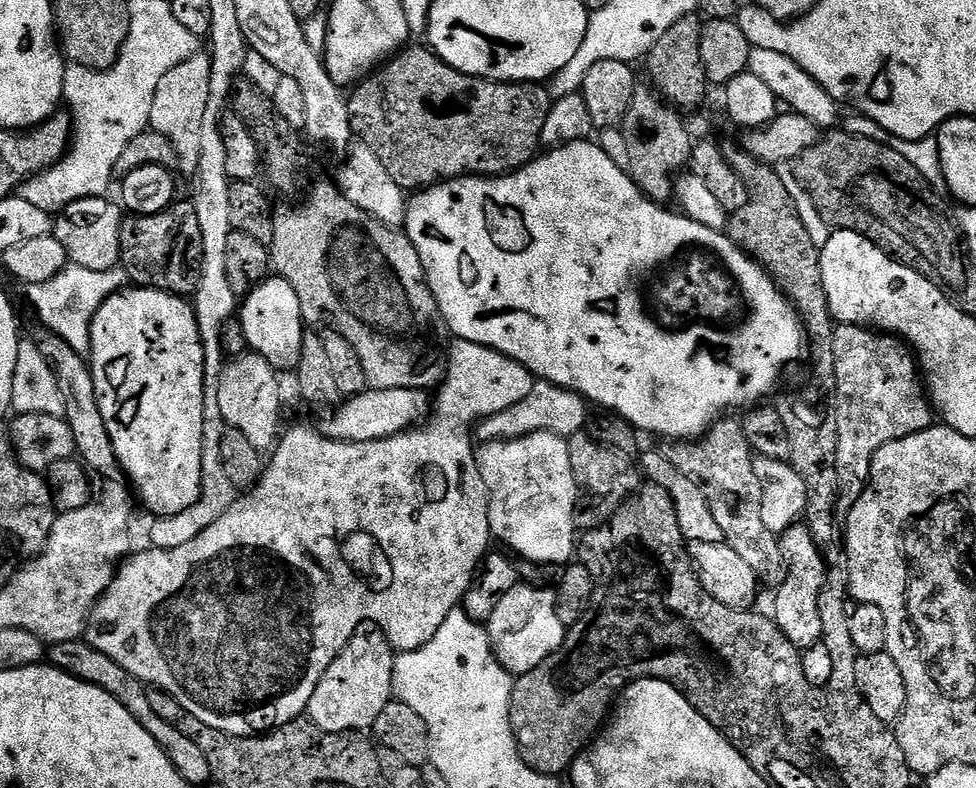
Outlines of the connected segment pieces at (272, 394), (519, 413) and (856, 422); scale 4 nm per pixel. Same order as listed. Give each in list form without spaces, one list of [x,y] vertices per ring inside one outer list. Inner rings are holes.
[[[251,350],[245,351],[245,353],[245,356],[240,356],[237,360],[229,359],[224,367],[220,369],[218,373],[220,389],[216,392],[216,408],[220,411],[221,418],[225,420],[223,423],[229,428],[238,430],[238,434],[243,434],[250,441],[250,446],[268,450],[277,443],[278,437],[282,432],[282,427],[280,428],[281,377],[276,369],[270,366],[270,362],[266,362],[266,358],[257,356]]]
[[[536,380],[530,394],[526,394],[526,398],[522,398],[522,402],[510,406],[510,410],[502,410],[498,414],[480,421],[478,425],[480,440],[484,442],[513,440],[535,432],[549,432],[567,438],[576,432],[585,431],[590,419],[588,408],[590,409],[589,401],[579,396],[577,392],[571,392],[562,386],[554,386],[545,380]]]
[[[836,324],[832,329],[832,353],[836,359],[834,419],[838,434],[838,504],[847,510],[857,496],[864,493],[873,454],[890,442],[933,427],[934,408],[926,395],[911,347],[895,335],[859,324]]]

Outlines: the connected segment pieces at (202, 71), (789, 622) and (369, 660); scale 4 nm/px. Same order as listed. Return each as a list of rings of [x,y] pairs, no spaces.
[[[201,50],[189,60],[183,60],[181,64],[175,64],[169,72],[158,82],[158,90],[154,90],[154,106],[150,106],[150,128],[158,134],[166,134],[178,150],[180,159],[179,171],[185,172],[186,177],[192,178],[198,170],[198,157],[202,154],[202,122],[206,118],[206,106],[210,102],[210,74],[212,57],[207,51]]]
[[[793,526],[779,537],[780,553],[784,559],[784,580],[780,583],[776,596],[776,613],[774,619],[777,626],[786,634],[788,641],[795,648],[805,649],[821,643],[820,634],[820,591],[826,575],[825,557],[822,549],[814,542],[807,527]]]
[[[371,622],[358,626],[358,630],[354,630],[350,642],[346,642],[346,646],[340,651],[338,658],[334,658],[334,662],[330,662],[330,666],[322,674],[318,686],[314,686],[314,694],[310,694],[308,703],[307,719],[324,732],[363,733],[365,730],[371,730],[374,721],[378,719],[378,714],[382,714],[382,710],[386,710],[386,706],[391,704],[394,699],[392,679],[394,678],[396,657],[397,653],[380,627]]]

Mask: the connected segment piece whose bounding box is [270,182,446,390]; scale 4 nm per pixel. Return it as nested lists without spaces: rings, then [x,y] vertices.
[[[335,183],[320,184],[315,188],[316,185],[307,193],[304,208],[291,208],[288,205],[291,203],[284,202],[272,213],[274,238],[270,245],[270,264],[275,275],[283,276],[290,286],[294,286],[294,294],[298,294],[302,314],[309,325],[328,324],[324,326],[356,345],[369,388],[435,389],[444,379],[446,352],[436,344],[420,343],[436,323],[441,323],[442,317],[414,242],[410,242],[407,231],[387,228],[366,214],[366,210],[358,210]]]

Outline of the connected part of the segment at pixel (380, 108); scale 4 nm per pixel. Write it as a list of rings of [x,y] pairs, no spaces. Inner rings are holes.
[[[412,47],[395,53],[383,67],[359,81],[351,89],[352,96],[350,92],[347,97],[353,137],[378,154],[378,162],[386,166],[400,188],[423,190],[462,176],[503,176],[536,159],[542,126],[546,126],[546,114],[550,114],[553,102],[543,83],[487,80],[462,74],[431,48]]]

